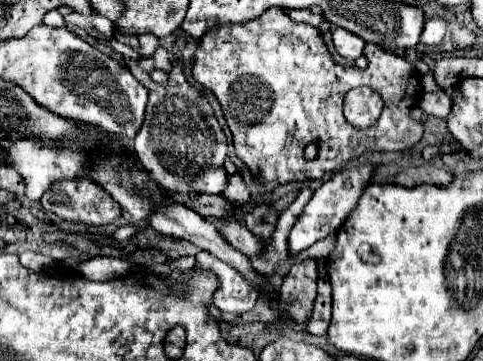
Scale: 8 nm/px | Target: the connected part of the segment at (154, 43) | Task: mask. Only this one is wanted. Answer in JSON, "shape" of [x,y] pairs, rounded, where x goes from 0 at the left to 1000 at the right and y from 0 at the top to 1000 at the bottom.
{"shape":[[[317,94],[288,100],[288,116],[292,116],[292,150],[300,150],[300,155],[313,155],[329,133],[329,111],[317,105]]]}

